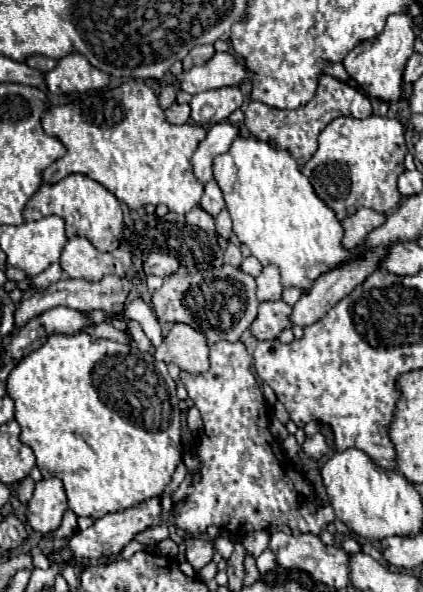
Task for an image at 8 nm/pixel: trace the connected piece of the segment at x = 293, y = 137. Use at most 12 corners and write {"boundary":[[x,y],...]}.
{"boundary":[[321,76],[297,110],[251,102],[245,126],[303,166],[339,116],[371,116],[361,90]]}

